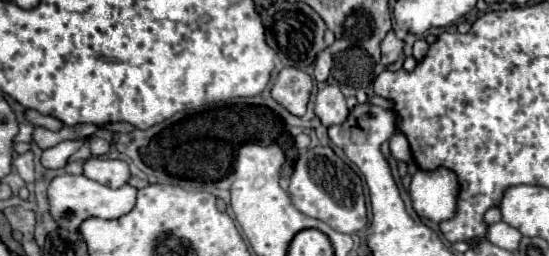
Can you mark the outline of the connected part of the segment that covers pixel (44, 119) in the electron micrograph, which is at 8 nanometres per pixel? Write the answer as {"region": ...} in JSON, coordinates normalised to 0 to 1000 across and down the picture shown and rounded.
{"region":[[[47,426],[44,434],[44,457],[47,473],[55,473],[58,488],[69,488],[69,496],[80,496],[80,504],[91,504],[91,512],[109,512],[117,496],[113,473],[98,465],[98,457],[87,457],[87,449],[77,449],[77,441],[66,441],[58,426]]]}

